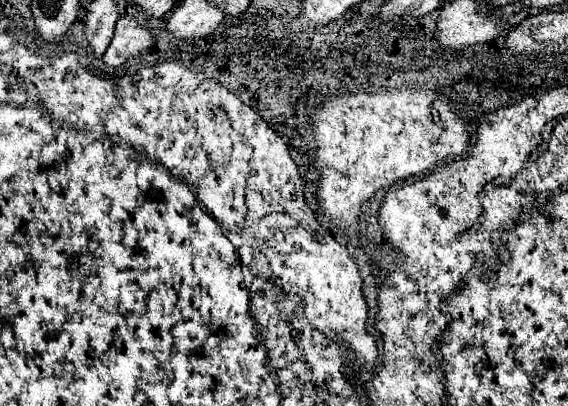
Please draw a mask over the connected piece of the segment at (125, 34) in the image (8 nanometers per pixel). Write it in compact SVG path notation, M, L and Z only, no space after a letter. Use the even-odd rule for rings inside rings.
M123 16L117 20L115 34L103 56L103 62L113 68L123 66L129 58L141 54L145 48L153 44L155 44L153 34L147 28L141 28L135 20L131 20L129 16Z

